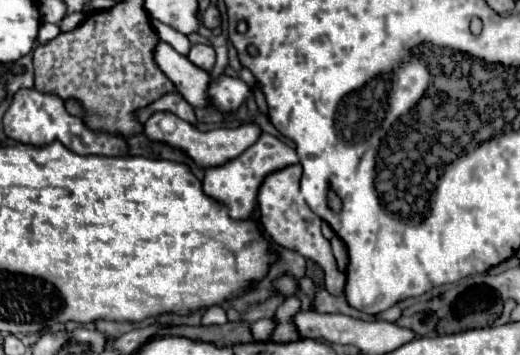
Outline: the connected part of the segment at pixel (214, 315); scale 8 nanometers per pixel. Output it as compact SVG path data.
M211 306L205 314L203 314L201 323L203 326L211 326L211 324L225 324L227 322L227 314L221 306Z

